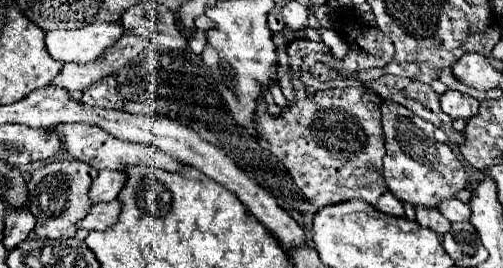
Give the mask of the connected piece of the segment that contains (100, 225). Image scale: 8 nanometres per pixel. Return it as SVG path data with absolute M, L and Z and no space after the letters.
M114 199L110 203L92 205L88 215L80 221L80 229L86 229L86 231L106 229L106 227L110 227L110 225L114 225L118 221L118 213L120 213L118 199Z

